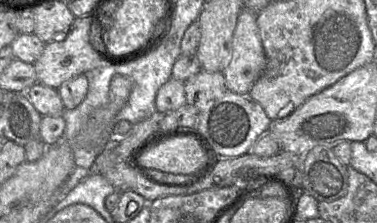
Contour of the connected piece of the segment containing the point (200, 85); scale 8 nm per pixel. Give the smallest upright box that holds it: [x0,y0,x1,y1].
[185,71,227,110]

